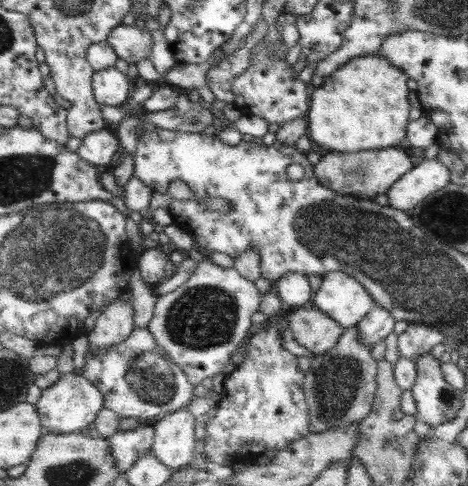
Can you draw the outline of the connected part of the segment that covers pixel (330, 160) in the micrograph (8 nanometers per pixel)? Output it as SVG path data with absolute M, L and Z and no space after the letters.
M373 148L356 152L323 151L319 161L312 165L315 179L335 193L356 197L360 200L373 200L379 193L385 193L411 168L410 148Z

